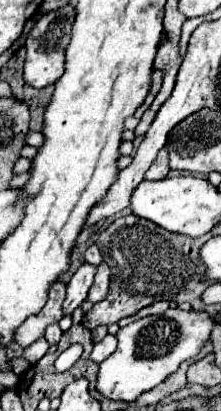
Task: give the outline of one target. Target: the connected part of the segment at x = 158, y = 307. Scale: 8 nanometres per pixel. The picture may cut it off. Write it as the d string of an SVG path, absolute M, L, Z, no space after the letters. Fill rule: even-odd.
M160 300L160 302L154 302L154 304L150 304L150 306L142 308L142 310L138 310L138 312L136 312L132 318L134 318L134 320L138 320L138 318L144 318L144 316L162 314L162 312L166 312L166 310L168 310L168 306L170 306L170 302L166 302L166 300Z

